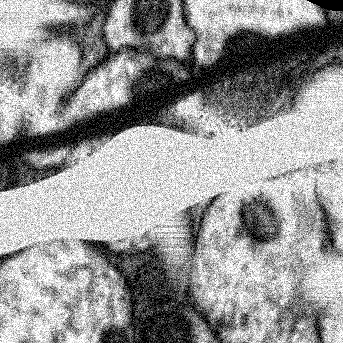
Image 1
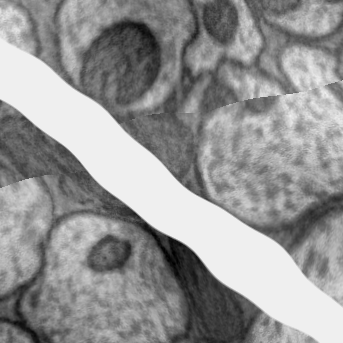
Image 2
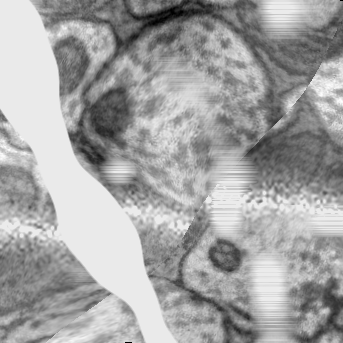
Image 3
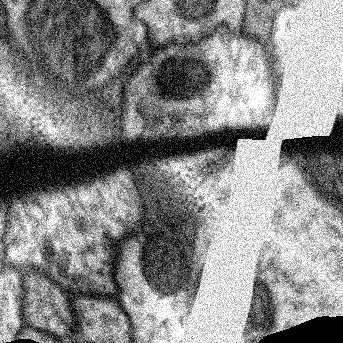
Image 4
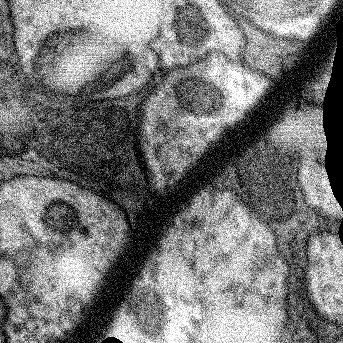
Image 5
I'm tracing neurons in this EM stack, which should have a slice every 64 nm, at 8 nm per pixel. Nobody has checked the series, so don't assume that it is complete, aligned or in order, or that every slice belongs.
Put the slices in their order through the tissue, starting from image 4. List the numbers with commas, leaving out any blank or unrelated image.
4, 5, 1, 3, 2

